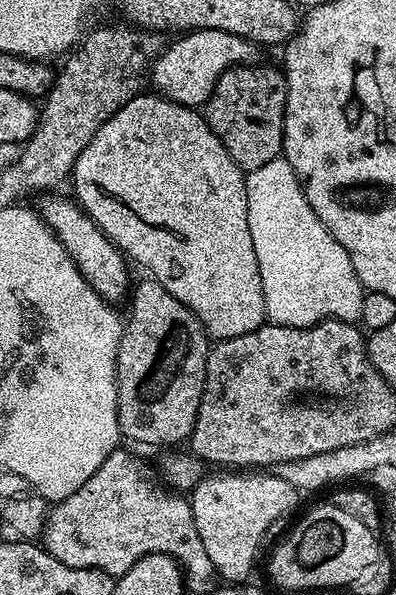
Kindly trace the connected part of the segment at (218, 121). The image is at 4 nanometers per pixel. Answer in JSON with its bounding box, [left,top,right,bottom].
[202,63,288,171]

